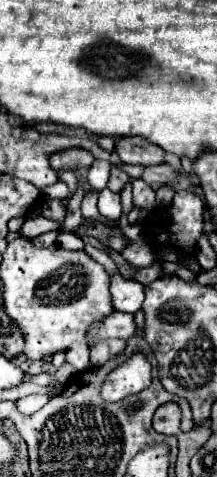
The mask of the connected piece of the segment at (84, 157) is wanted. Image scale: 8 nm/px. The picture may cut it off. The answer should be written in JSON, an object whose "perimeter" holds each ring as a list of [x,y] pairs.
{"perimeter":[[[86,148],[58,150],[58,152],[52,152],[48,156],[48,160],[50,160],[50,166],[54,170],[66,170],[66,168],[74,170],[74,168],[78,168],[82,172],[82,178],[84,178],[84,192],[90,190],[90,186],[86,182],[86,168],[94,162],[94,158],[92,158],[92,154]]]}

